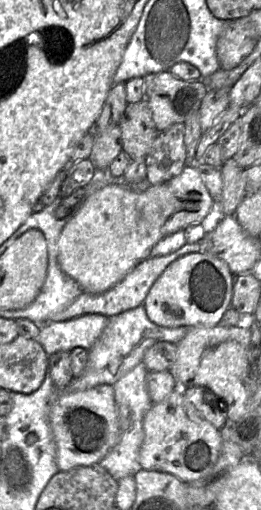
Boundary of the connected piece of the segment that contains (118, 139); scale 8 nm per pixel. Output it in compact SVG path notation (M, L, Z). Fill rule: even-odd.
M119 125L93 133L94 144L89 159L95 168L108 171L112 161L122 151L122 137Z

